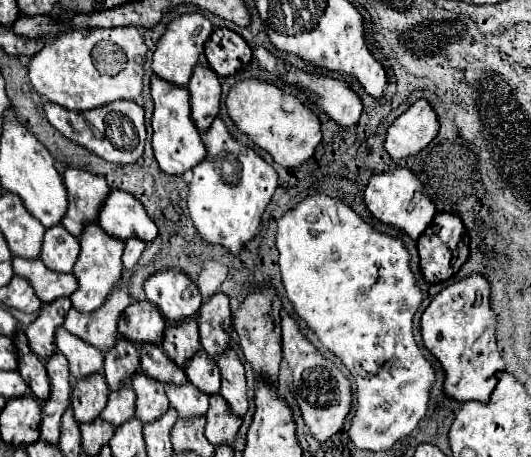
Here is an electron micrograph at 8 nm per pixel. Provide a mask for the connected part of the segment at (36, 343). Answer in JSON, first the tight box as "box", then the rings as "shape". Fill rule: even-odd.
{"box":[25,298,71,358],"shape":[[[57,298],[53,302],[41,304],[43,308],[39,310],[37,320],[33,320],[25,334],[29,338],[29,346],[31,350],[39,356],[39,358],[49,358],[53,354],[53,350],[57,350],[55,346],[55,330],[63,324],[65,320],[65,312],[71,308],[71,300],[69,298]]]}

